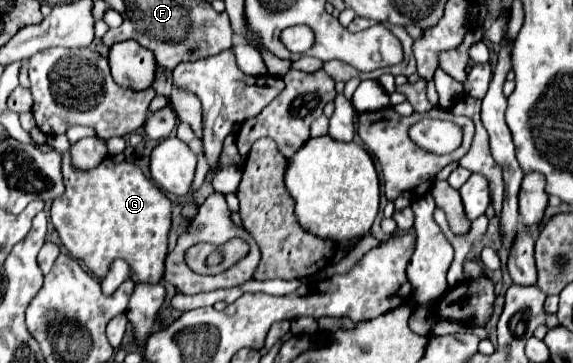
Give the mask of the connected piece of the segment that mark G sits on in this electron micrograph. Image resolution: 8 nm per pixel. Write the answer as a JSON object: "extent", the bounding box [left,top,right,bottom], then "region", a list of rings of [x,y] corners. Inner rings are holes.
{"extent":[51,151,171,283],"region":[[[67,151],[61,153],[65,193],[51,205],[51,221],[71,257],[81,259],[99,279],[107,275],[115,259],[125,259],[131,267],[129,279],[135,283],[159,283],[165,271],[165,257],[171,231],[171,201],[149,181],[143,171],[129,161],[115,163],[111,157],[89,171],[71,167]]]}

